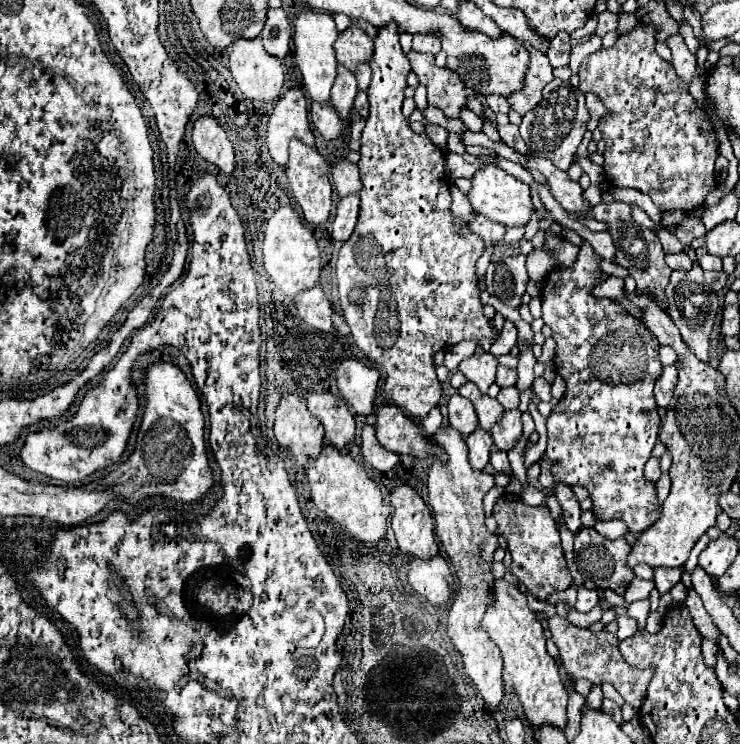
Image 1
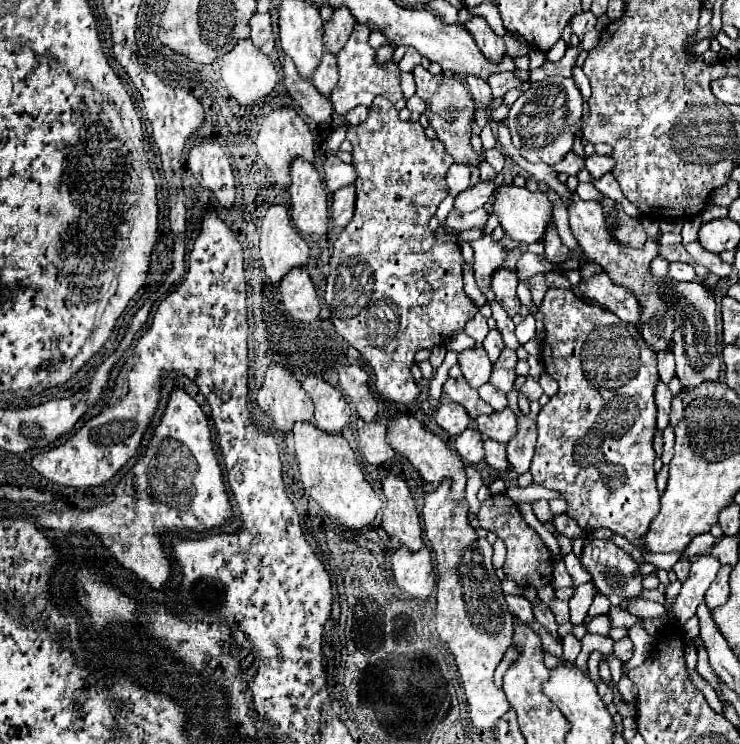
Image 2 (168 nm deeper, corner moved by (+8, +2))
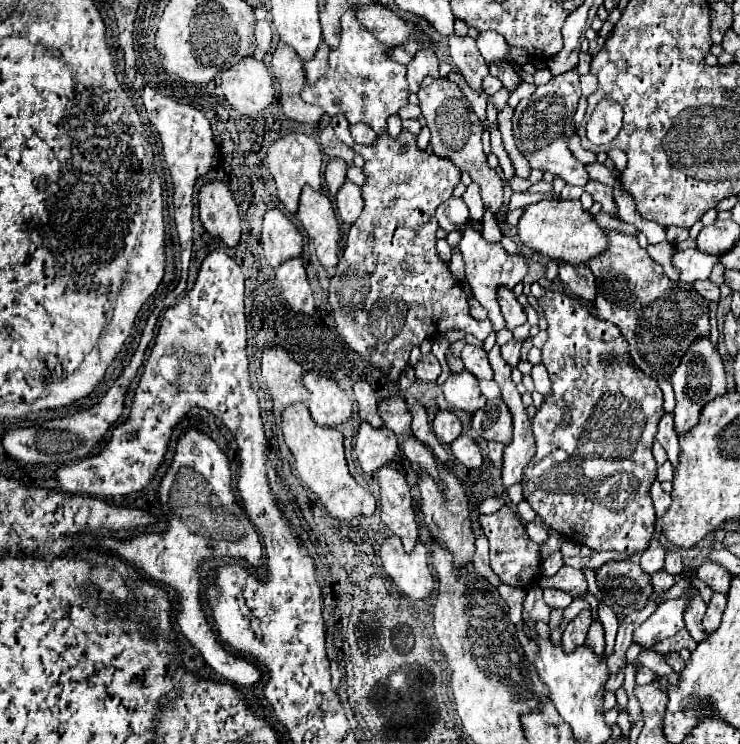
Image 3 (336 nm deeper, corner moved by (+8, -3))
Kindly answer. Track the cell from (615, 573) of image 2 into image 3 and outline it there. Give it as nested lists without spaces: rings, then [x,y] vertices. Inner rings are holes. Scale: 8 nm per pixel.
[[[633,559],[603,565],[597,571],[597,585],[603,593],[603,601],[623,617],[641,611],[653,593],[651,577]]]

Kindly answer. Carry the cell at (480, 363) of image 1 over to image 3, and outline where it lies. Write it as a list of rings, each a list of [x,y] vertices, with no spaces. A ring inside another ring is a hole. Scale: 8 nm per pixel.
[[[465,345],[461,351],[461,359],[465,363],[465,369],[471,371],[479,381],[493,379],[493,371],[491,371],[491,365],[487,361],[487,353],[481,347]]]

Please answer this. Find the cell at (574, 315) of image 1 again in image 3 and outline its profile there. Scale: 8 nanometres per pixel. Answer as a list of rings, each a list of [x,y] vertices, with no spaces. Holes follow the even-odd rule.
[[[547,291],[539,299],[539,307],[549,323],[549,337],[541,355],[551,379],[551,391],[531,421],[537,451],[523,471],[523,497],[545,525],[577,545],[587,545],[593,551],[643,553],[655,533],[649,487],[655,481],[657,463],[651,455],[651,445],[657,435],[657,423],[665,413],[663,393],[655,379],[649,379],[631,363],[627,343],[613,323],[597,319],[575,297],[559,291]]]

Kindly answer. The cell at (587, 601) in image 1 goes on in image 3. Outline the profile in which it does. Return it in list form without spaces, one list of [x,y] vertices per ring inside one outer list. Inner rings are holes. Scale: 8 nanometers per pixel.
[[[545,587],[543,597],[545,597],[545,603],[549,607],[559,607],[559,609],[565,609],[573,601],[573,597],[569,593],[565,593],[561,589],[555,589],[555,587]]]

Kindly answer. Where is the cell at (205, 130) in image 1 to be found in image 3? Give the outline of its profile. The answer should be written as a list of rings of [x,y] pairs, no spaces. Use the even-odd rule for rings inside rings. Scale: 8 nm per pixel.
[[[223,181],[209,183],[199,193],[199,219],[211,237],[217,237],[225,247],[237,247],[241,225],[237,205],[229,185]]]

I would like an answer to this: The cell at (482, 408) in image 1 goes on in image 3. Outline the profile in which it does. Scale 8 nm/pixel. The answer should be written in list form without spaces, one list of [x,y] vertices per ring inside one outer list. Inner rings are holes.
[[[467,369],[459,373],[449,373],[447,381],[443,383],[443,393],[449,405],[455,409],[463,409],[475,413],[477,409],[485,407],[485,395],[479,391],[479,381]]]

